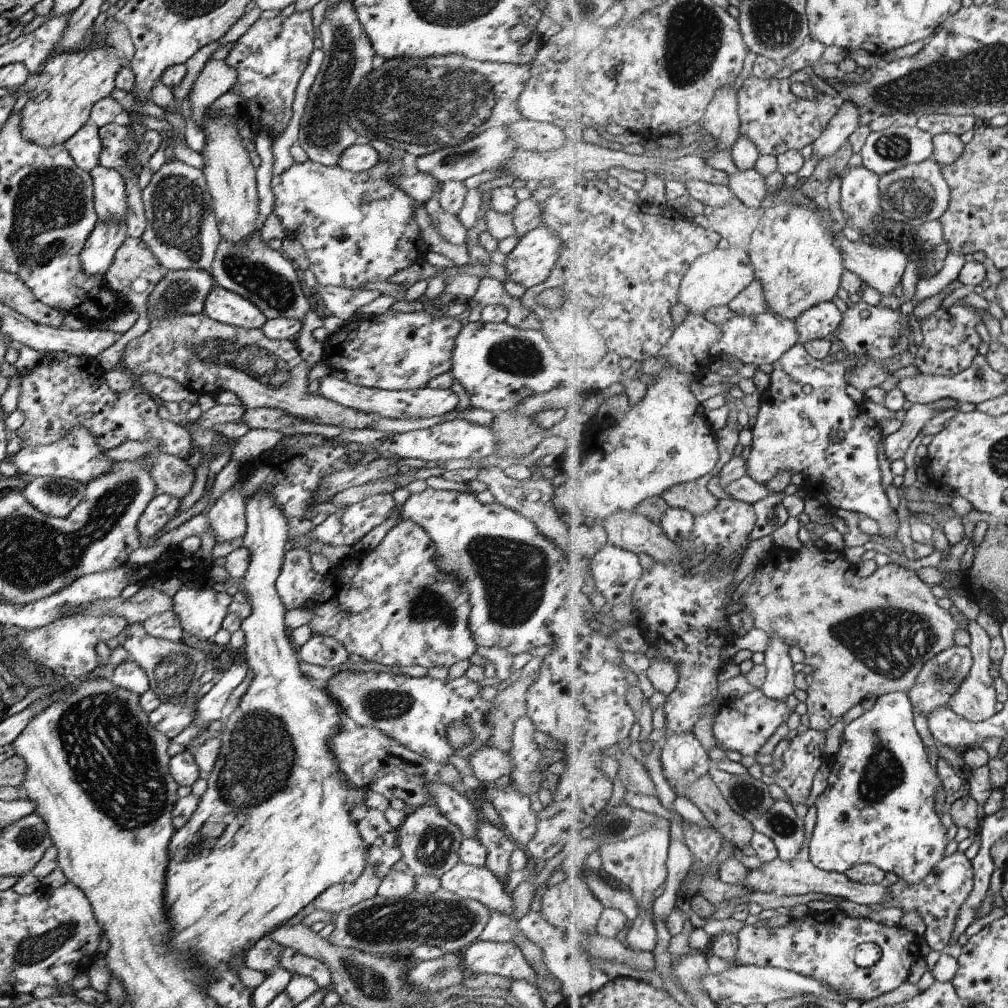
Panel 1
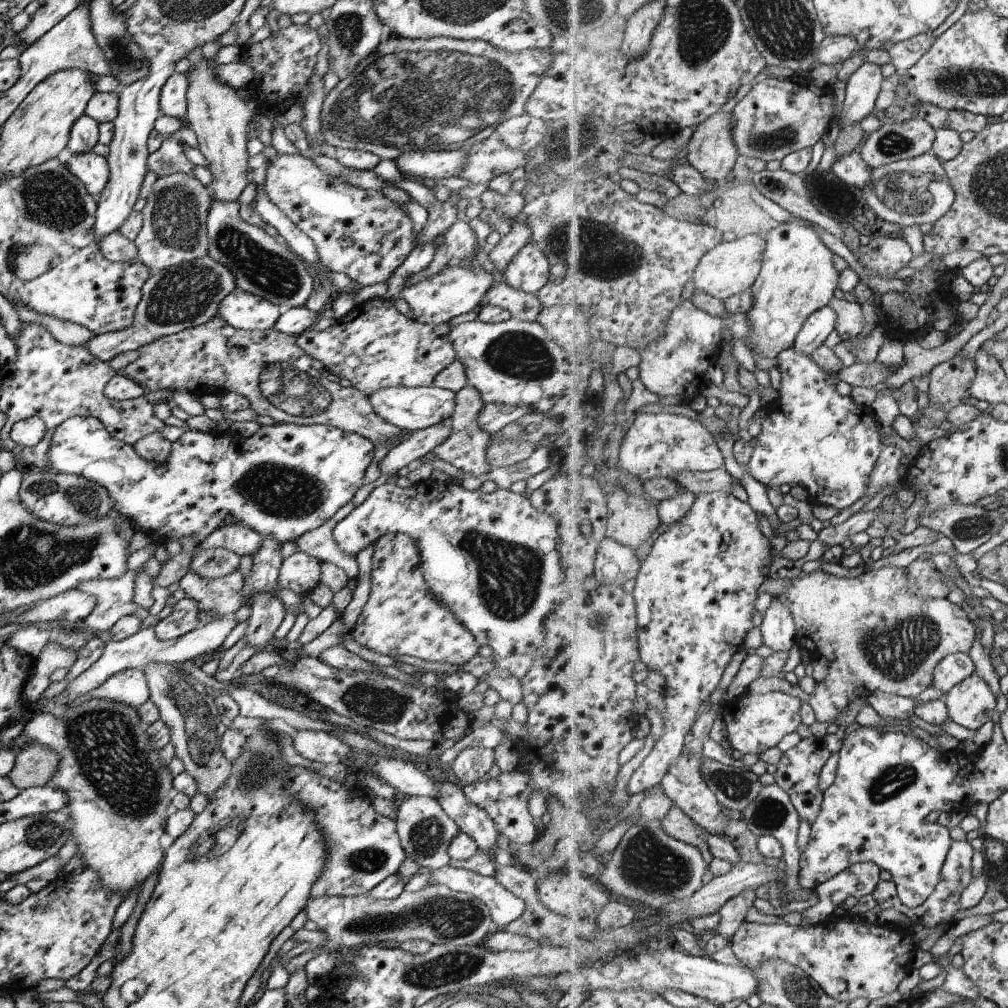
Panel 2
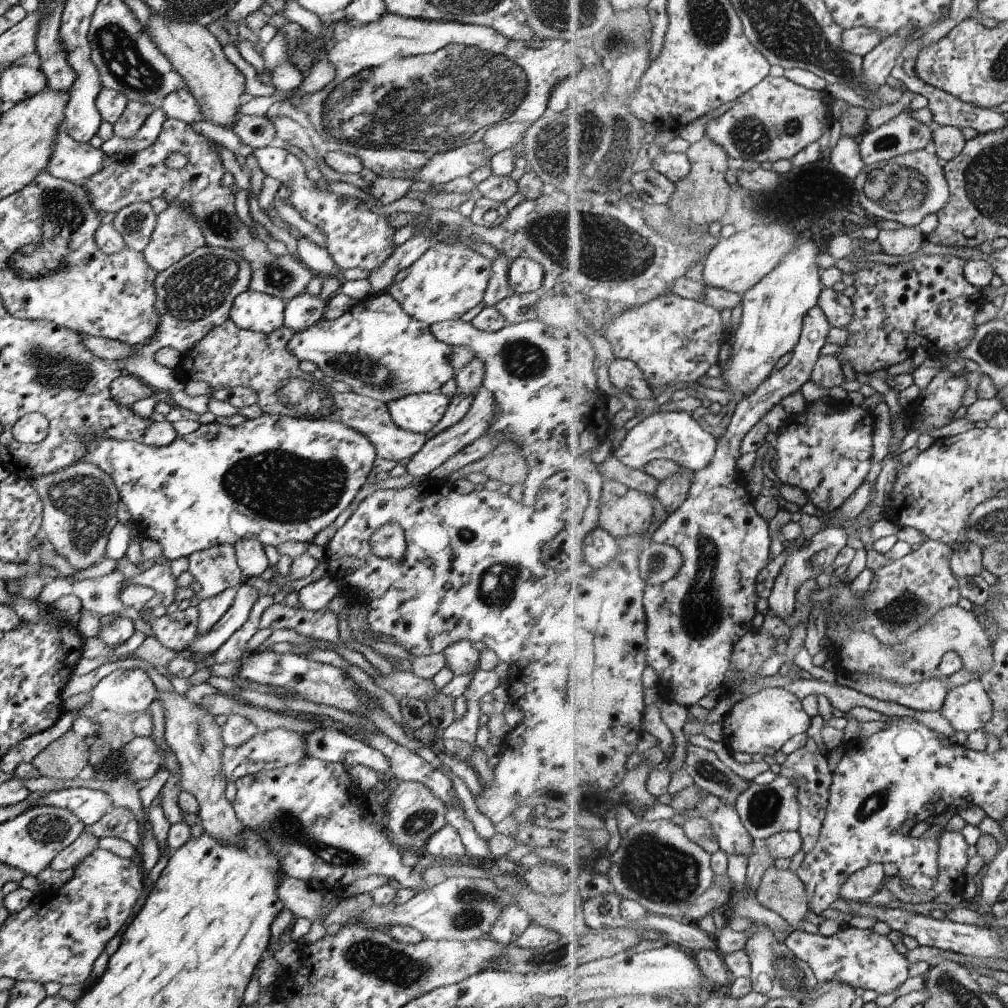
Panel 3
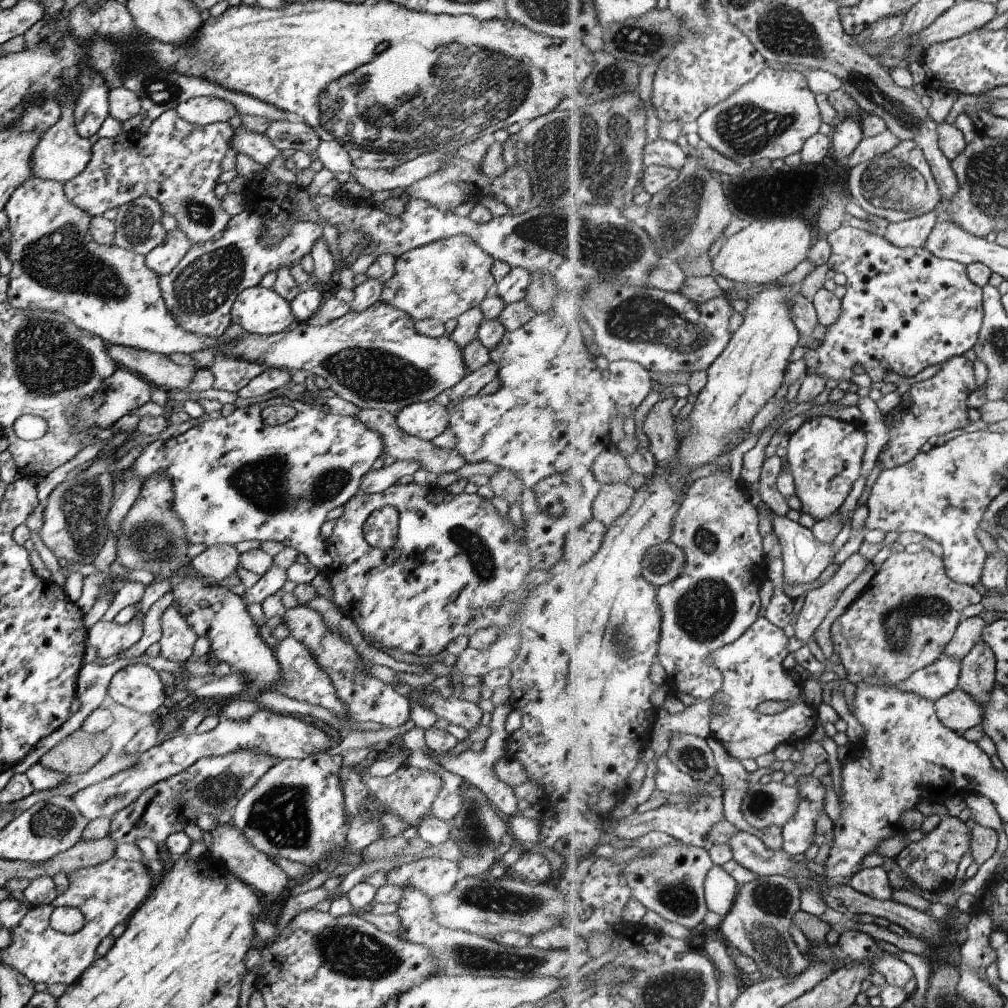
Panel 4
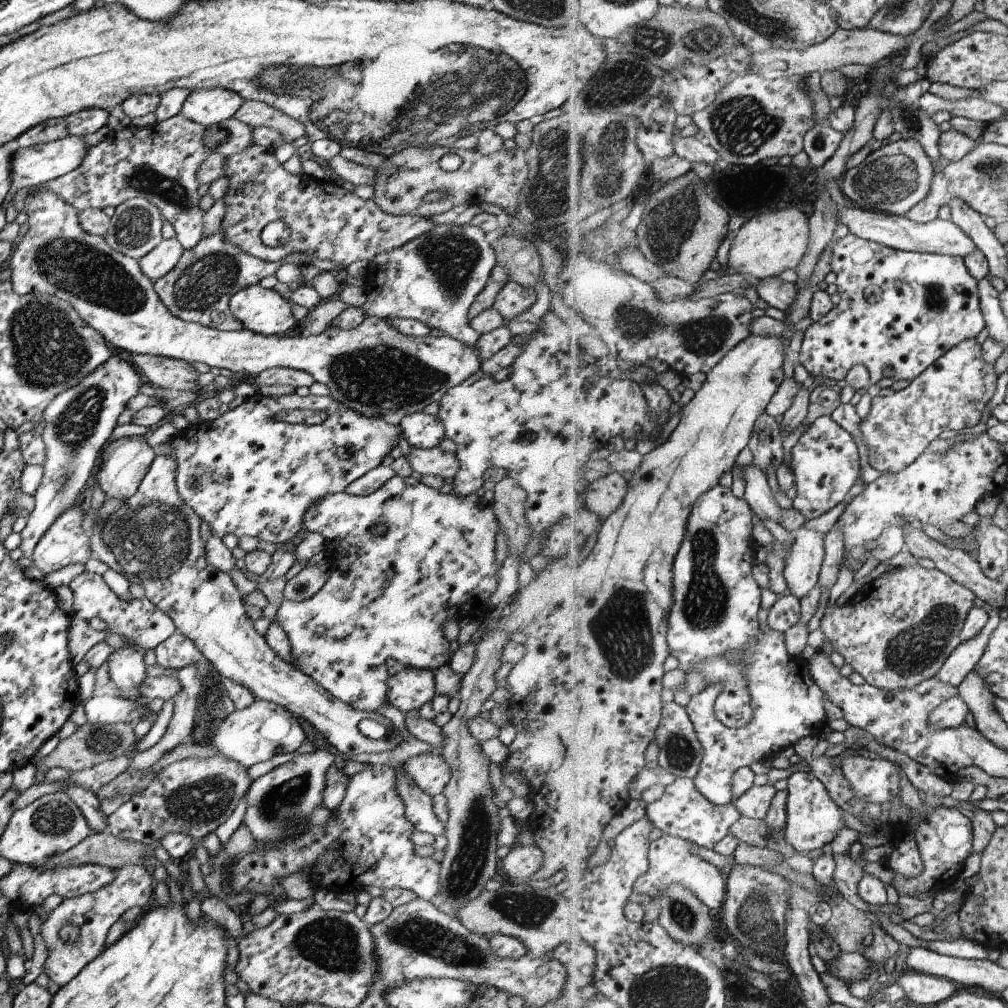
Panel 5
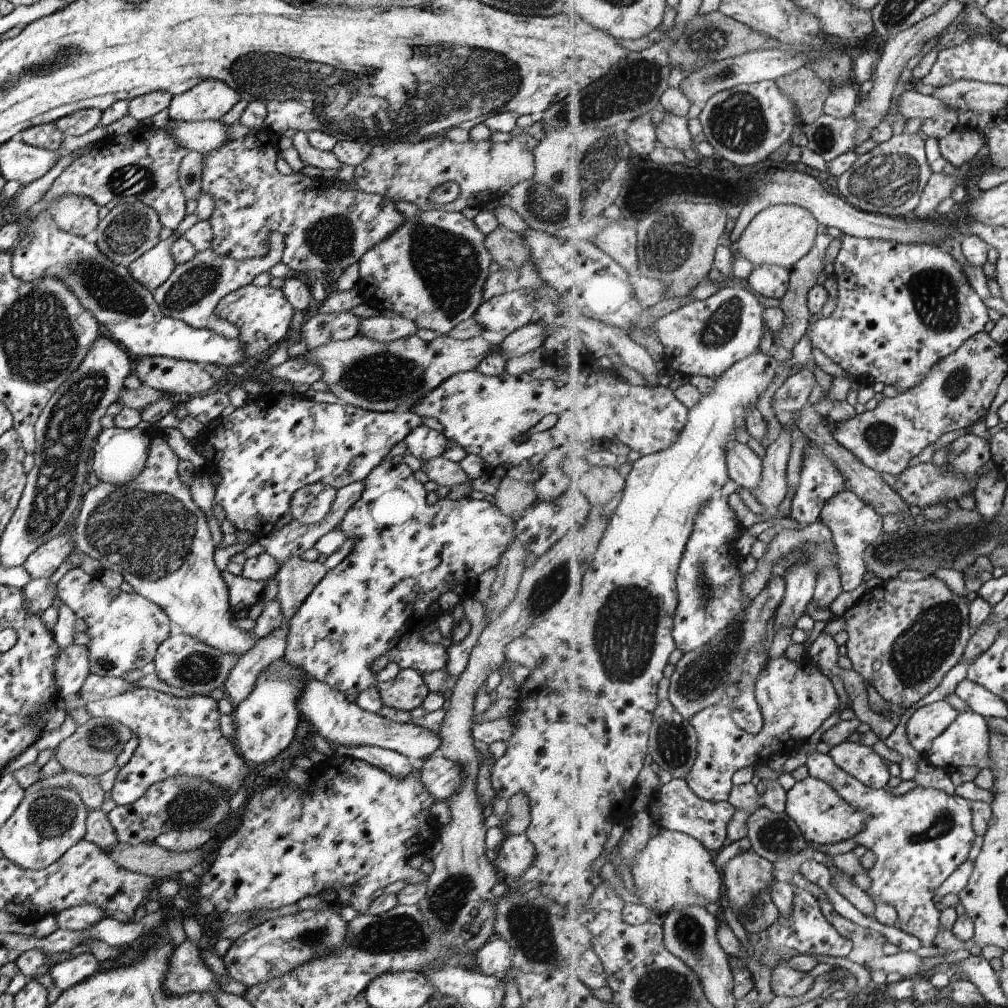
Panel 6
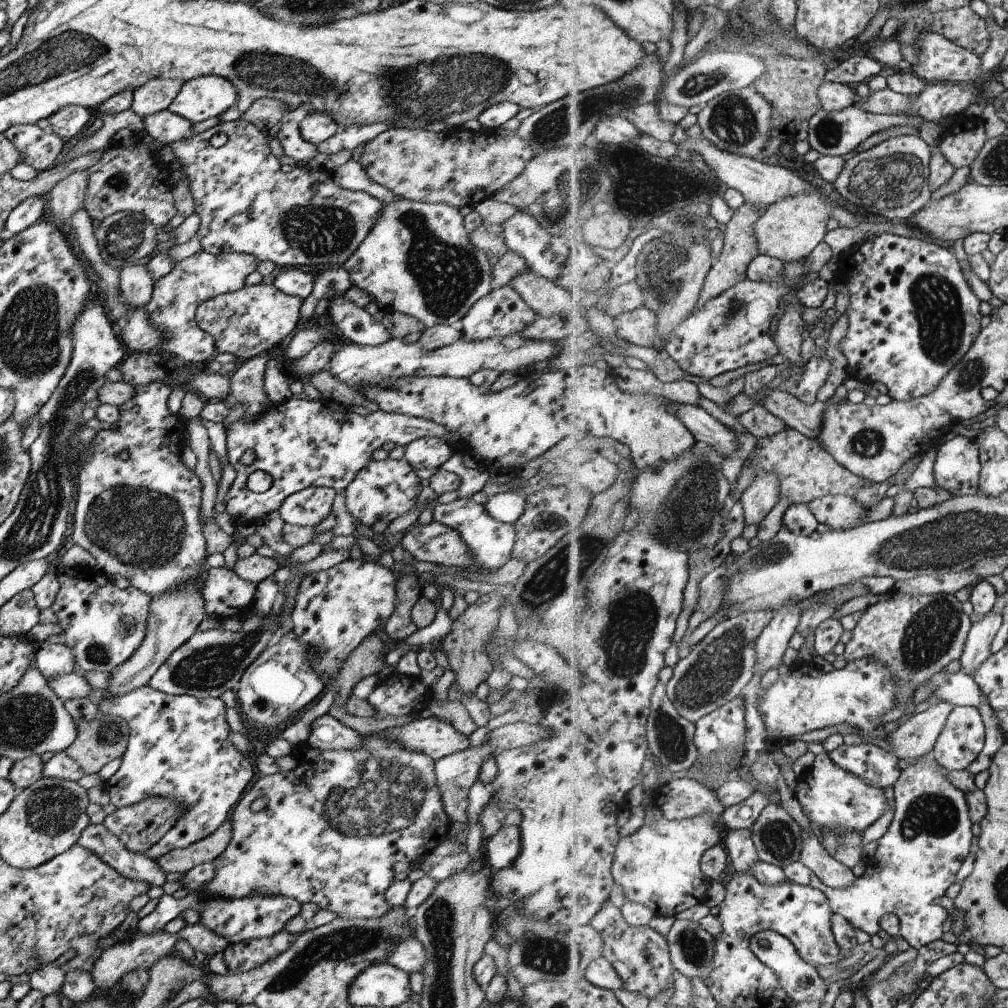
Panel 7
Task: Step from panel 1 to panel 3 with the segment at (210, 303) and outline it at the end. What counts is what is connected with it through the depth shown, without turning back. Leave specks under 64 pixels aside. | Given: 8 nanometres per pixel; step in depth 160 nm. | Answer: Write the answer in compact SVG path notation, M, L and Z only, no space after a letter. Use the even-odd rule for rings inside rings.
M245 290L232 301L228 319L239 329L267 334L283 327L284 302L253 290Z

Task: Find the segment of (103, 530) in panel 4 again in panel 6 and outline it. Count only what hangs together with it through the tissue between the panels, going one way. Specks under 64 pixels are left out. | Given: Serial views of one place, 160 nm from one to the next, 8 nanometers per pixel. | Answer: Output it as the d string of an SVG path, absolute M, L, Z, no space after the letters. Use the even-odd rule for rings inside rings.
M60 533L31 552L23 561L22 567L33 580L47 579L75 551L77 550L68 540L68 536Z

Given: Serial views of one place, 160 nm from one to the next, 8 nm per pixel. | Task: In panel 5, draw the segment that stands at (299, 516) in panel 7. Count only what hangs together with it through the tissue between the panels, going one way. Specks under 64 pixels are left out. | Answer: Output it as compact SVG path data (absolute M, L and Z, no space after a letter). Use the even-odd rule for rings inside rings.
M393 475L388 478L376 491L368 494L349 495L345 491L331 493L318 498L315 503L307 506L302 516L303 532L317 532L324 538L323 546L333 546L333 550L345 552L339 560L339 568L331 571L331 576L326 578L325 584L308 599L301 601L289 601L283 599L277 609L274 620L283 629L290 646L290 660L292 665L303 674L310 676L318 685L321 685L331 696L338 698L341 702L352 706L354 709L363 712L378 712L378 708L383 703L387 703L387 666L385 660L394 660L396 664L405 667L416 667L419 669L439 668L449 664L449 642L442 632L441 623L447 618L461 619L465 616L476 616L482 621L489 612L491 605L489 596L493 594L497 584L497 570L493 565L494 558L494 538L499 530L492 503L483 497L477 497L475 493L469 496L458 497L452 494L441 494L431 487L424 485L420 480L416 481L412 477L399 477ZM376 525L384 525L386 531L380 535L372 535L369 529Z

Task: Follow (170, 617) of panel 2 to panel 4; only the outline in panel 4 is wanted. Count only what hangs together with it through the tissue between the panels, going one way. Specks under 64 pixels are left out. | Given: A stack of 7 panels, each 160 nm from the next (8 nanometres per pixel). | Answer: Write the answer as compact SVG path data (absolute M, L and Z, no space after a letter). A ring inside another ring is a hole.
M171 603L159 620L161 637L158 641L158 655L169 662L185 662L192 659L192 648L198 637L187 626L183 617L176 609L176 603Z

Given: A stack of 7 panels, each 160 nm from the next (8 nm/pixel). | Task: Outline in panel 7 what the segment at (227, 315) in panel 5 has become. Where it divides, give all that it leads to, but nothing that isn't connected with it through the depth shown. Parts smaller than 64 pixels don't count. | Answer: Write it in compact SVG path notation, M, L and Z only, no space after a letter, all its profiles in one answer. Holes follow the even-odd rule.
M202 249L177 261L166 275L153 283L150 301L144 306L150 326L164 333L158 348L183 358L186 365L210 360L216 353L214 342L207 333L198 328L194 319L195 309L204 300L241 288L244 278L255 271L258 262L253 256L243 253L212 255Z

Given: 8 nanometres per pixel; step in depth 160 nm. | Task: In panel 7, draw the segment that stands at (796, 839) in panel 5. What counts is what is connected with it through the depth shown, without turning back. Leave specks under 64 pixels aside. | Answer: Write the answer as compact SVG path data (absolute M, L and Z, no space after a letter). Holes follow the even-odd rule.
M826 751L814 755L811 766L798 778L794 795L803 812L825 837L839 834L857 837L887 812L883 789L872 787L860 776L841 768Z

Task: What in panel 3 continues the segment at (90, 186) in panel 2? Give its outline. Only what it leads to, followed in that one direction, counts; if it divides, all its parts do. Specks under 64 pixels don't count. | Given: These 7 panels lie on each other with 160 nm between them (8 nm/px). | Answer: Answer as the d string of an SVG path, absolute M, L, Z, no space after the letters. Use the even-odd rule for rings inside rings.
M61 126L55 134L53 152L44 170L54 178L81 185L85 178L93 176L101 168L101 164L103 153L100 149L71 140Z

